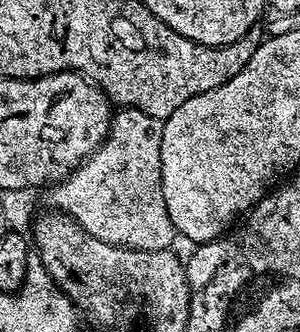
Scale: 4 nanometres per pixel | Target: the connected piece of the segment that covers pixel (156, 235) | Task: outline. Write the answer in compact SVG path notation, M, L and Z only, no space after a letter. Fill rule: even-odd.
M120 108L112 116L112 127L104 146L98 148L72 175L48 188L48 206L70 215L77 220L80 227L87 229L87 233L99 237L104 243L135 251L164 251L172 248L175 232L161 184L161 146L164 128L162 120L151 117L139 109Z

